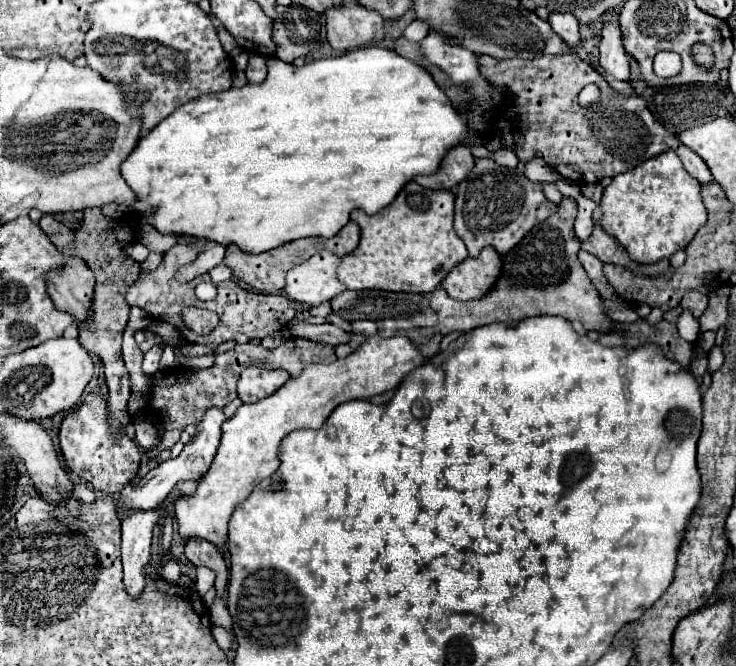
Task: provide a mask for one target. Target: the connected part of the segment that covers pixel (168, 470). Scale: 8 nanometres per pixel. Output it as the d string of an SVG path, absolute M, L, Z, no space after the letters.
M211 408L205 412L201 424L197 426L197 434L195 438L185 444L183 452L177 458L169 458L161 464L157 464L153 470L149 470L137 484L133 486L125 486L121 490L121 506L129 508L129 510L151 510L155 506L159 506L159 502L163 502L167 498L167 494L171 492L171 488L179 482L179 480L197 480L201 476L207 474L213 456L217 452L219 446L219 438L221 438L221 424L225 422L225 414L219 408Z

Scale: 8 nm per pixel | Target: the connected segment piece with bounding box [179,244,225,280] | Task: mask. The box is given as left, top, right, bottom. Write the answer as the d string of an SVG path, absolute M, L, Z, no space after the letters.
M213 244L211 248L203 250L195 262L191 262L189 266L183 266L179 270L179 280L193 280L195 276L209 272L211 268L215 268L217 264L223 262L223 256L225 256L225 246Z

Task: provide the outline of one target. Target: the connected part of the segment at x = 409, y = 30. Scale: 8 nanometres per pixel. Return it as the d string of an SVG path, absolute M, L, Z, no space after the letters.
M413 20L407 28L405 28L405 32L403 32L403 36L409 40L409 42L419 42L419 40L423 40L425 36L427 36L427 24L425 22L421 22L421 20Z

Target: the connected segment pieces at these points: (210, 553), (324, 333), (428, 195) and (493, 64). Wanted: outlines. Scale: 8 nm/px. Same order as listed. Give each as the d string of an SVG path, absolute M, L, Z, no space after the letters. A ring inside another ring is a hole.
M189 538L185 544L185 556L195 566L211 568L217 574L217 580L215 580L216 595L223 596L226 593L227 566L225 566L225 558L211 542L207 542L203 538Z
M297 322L295 326L289 328L291 336L297 336L297 338L307 338L307 340L313 340L313 342L323 342L323 344L331 344L331 346L337 346L337 344L343 344L349 340L349 334L341 328L335 328L331 326L329 322L325 324L309 324L309 322Z
M409 182L381 212L367 216L353 210L351 220L361 228L359 246L343 256L337 278L349 290L385 290L423 294L435 290L447 272L467 258L463 240L453 230L453 194L421 188Z
M575 52L552 57L545 54L535 60L497 60L481 56L479 64L489 82L495 82L495 86L505 90L505 106L501 104L493 114L491 126L483 136L483 144L489 150L509 148L523 162L541 154L551 168L569 180L575 180L577 176L581 182L599 182L603 176L613 178L671 148L683 160L685 170L697 178L701 186L713 182L707 164L693 150L679 144L675 134L653 118L643 98L635 94L615 94L605 78ZM591 82L601 88L601 98L589 108L581 108L577 104L577 94Z

